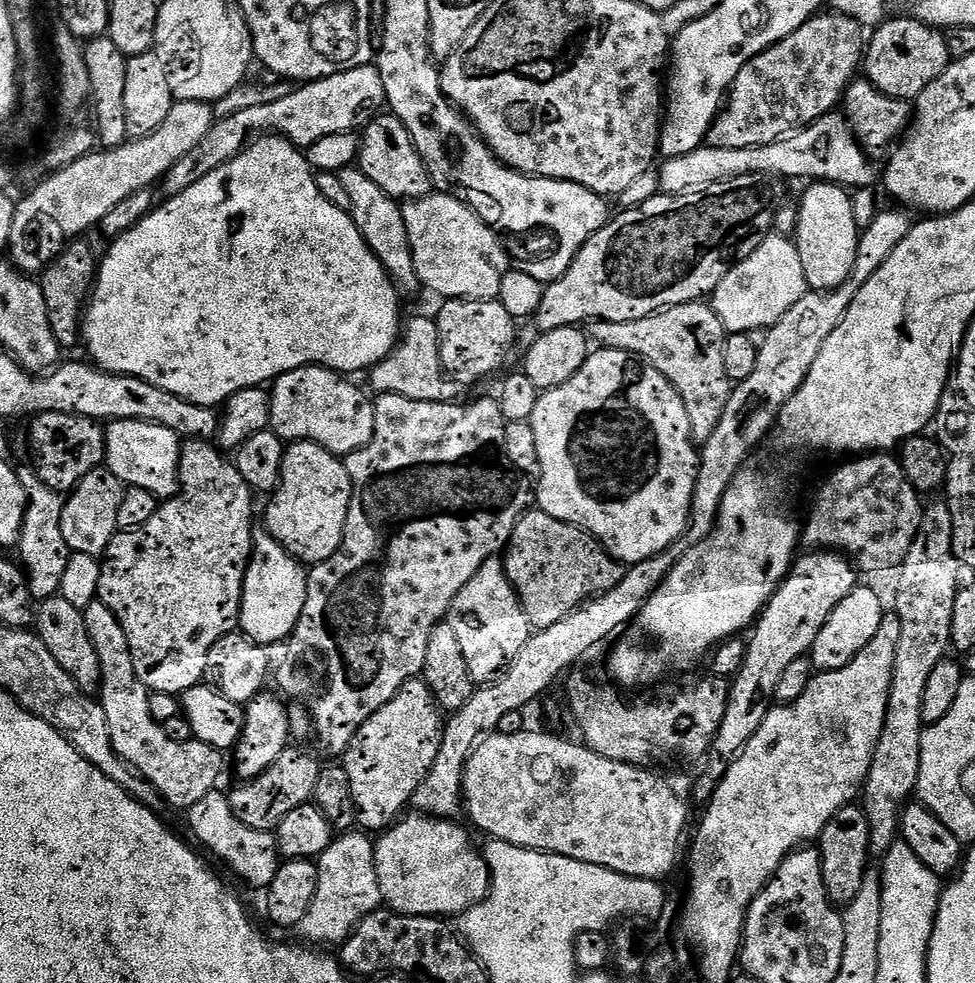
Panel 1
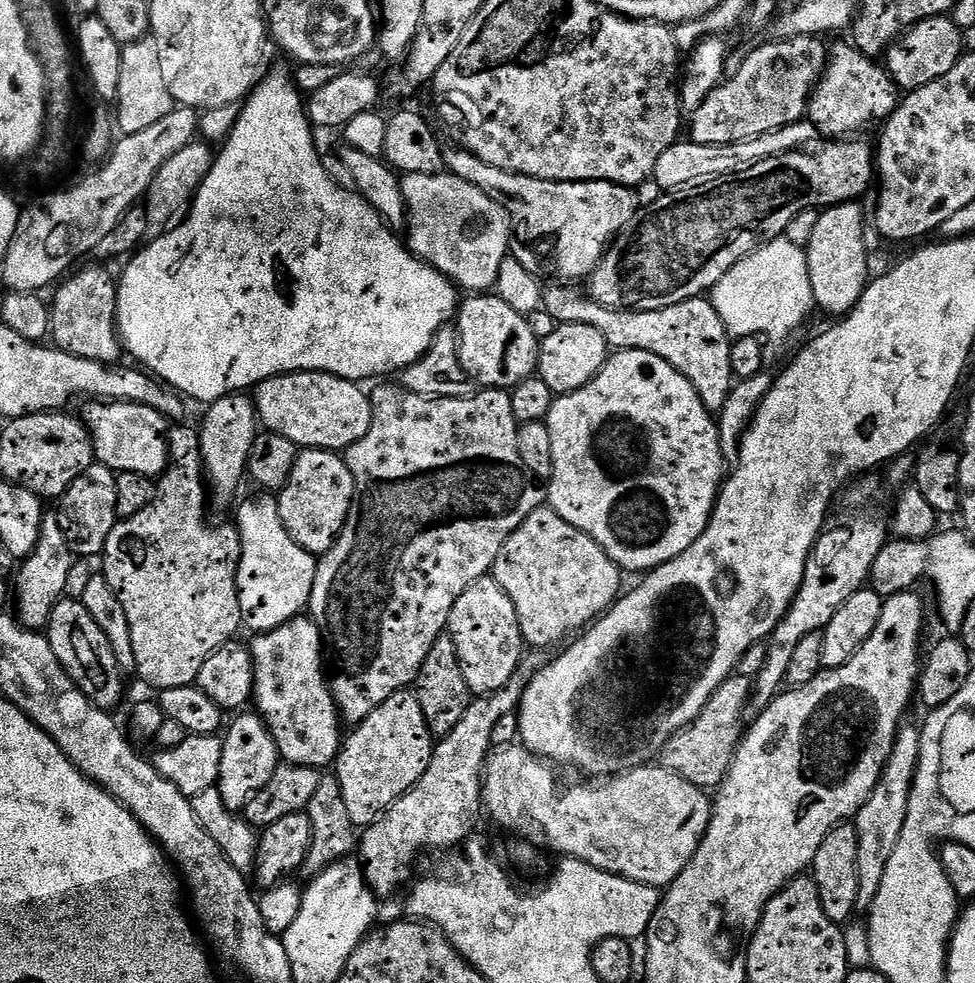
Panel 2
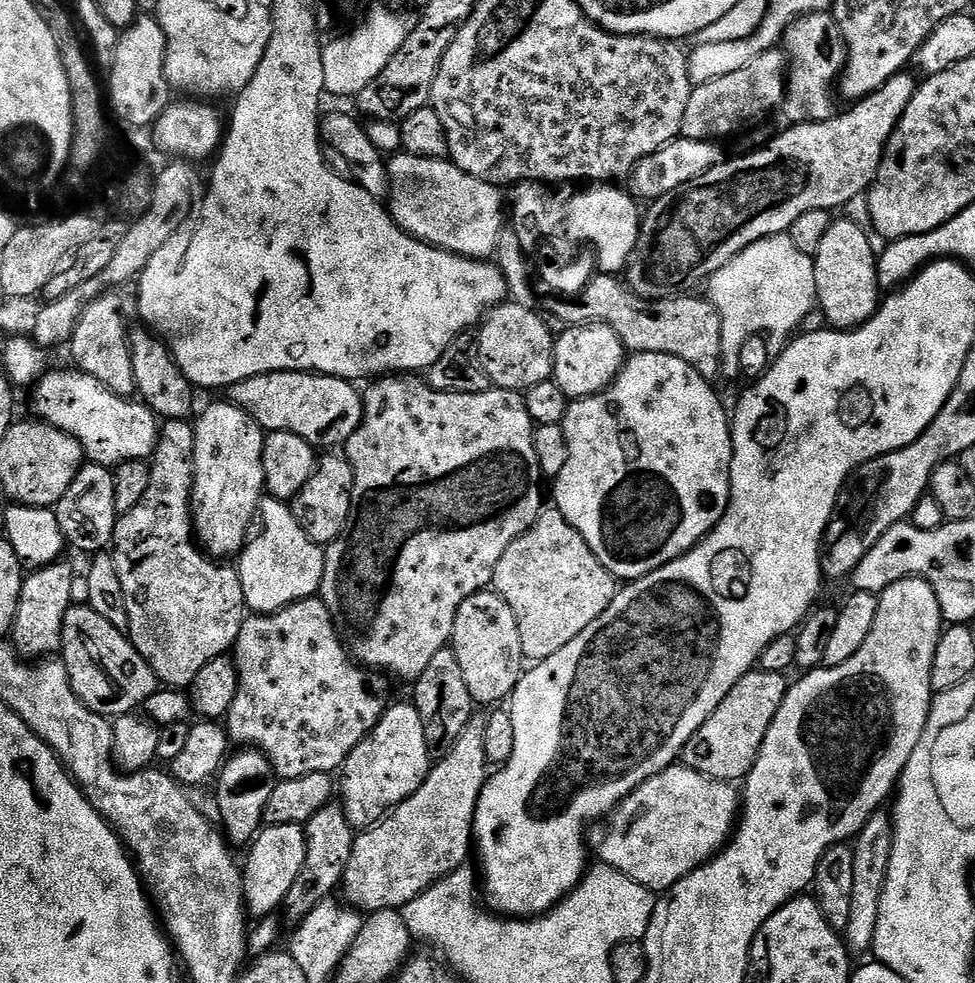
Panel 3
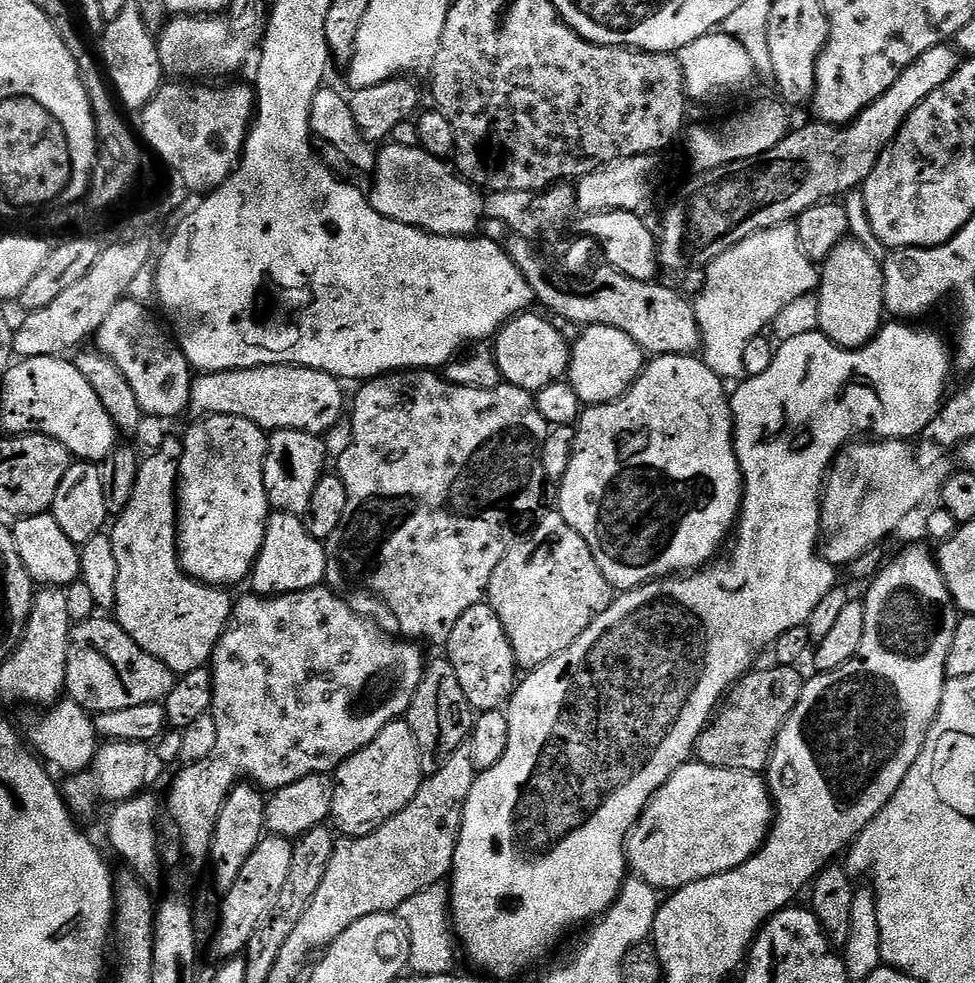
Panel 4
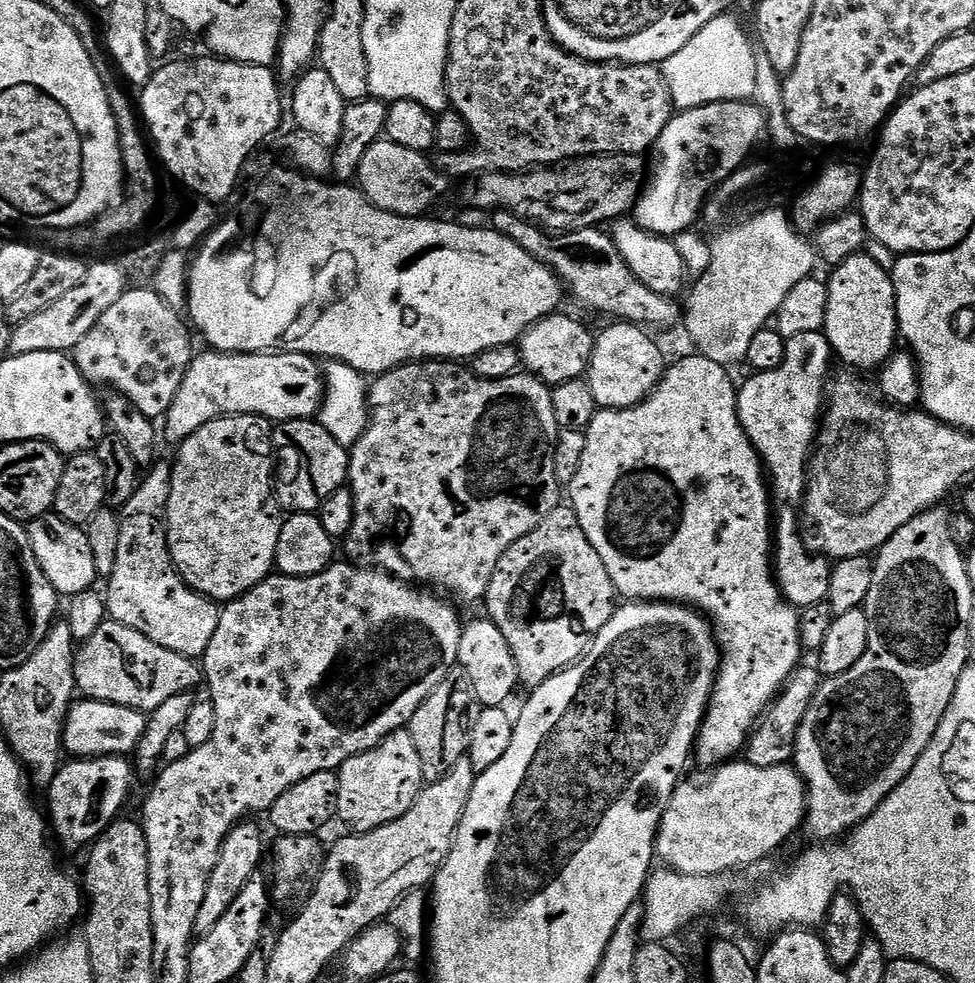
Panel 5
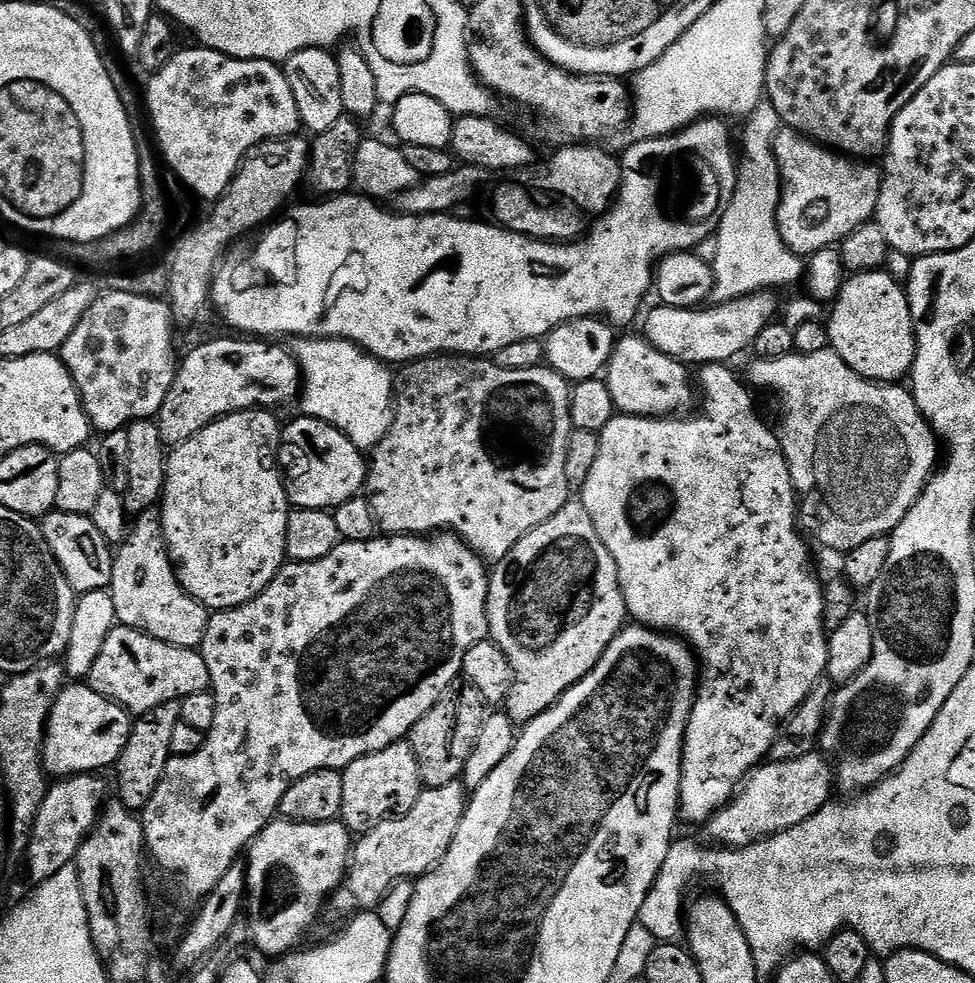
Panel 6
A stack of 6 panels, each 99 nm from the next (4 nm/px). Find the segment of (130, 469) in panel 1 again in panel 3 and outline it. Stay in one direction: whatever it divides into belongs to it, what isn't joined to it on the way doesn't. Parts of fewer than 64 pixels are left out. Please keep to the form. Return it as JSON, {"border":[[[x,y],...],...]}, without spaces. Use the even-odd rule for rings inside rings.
{"border":[[[79,370],[72,372],[45,371],[44,375],[36,381],[32,392],[32,408],[35,419],[53,424],[58,430],[74,437],[80,443],[80,449],[85,457],[93,464],[115,466],[125,464],[127,460],[147,461],[156,448],[158,435],[158,417],[148,409],[147,404],[135,402],[123,396],[115,396],[112,391],[90,378],[90,374]]]}

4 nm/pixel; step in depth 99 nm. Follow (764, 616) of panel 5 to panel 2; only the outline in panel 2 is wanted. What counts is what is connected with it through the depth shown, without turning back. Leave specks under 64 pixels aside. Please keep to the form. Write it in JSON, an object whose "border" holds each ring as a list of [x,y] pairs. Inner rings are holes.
{"border":[[[616,350],[608,357],[602,370],[586,386],[568,392],[565,396],[556,396],[550,406],[547,421],[550,432],[550,450],[554,452],[554,474],[546,484],[546,500],[550,507],[570,526],[590,534],[602,550],[621,570],[628,568],[632,572],[647,573],[649,570],[662,566],[674,558],[681,556],[686,549],[698,542],[700,535],[712,517],[716,505],[716,497],[720,494],[720,486],[726,476],[726,461],[720,445],[720,430],[713,413],[702,402],[698,390],[684,377],[683,372],[674,370],[670,362],[658,358],[658,354],[650,354],[646,350]]]}

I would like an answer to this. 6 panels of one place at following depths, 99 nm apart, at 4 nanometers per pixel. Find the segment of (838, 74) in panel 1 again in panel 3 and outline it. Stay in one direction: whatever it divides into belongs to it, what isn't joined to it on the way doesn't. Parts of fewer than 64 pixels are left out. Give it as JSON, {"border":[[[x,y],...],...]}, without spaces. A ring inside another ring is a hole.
{"border":[[[769,47],[765,51],[757,51],[742,70],[727,72],[722,78],[705,79],[693,87],[690,102],[686,102],[686,115],[682,118],[680,136],[683,139],[723,141],[723,136],[734,135],[740,124],[748,124],[783,105],[788,89],[786,56],[779,47]]]}

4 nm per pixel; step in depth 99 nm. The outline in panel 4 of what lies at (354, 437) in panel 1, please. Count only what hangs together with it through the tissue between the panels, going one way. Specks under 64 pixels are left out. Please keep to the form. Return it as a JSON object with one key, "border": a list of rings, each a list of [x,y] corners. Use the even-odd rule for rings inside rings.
{"border":[[[271,364],[261,368],[239,368],[225,372],[205,372],[192,381],[188,407],[196,418],[237,416],[265,430],[285,428],[323,437],[346,416],[346,400],[337,377],[313,368]]]}

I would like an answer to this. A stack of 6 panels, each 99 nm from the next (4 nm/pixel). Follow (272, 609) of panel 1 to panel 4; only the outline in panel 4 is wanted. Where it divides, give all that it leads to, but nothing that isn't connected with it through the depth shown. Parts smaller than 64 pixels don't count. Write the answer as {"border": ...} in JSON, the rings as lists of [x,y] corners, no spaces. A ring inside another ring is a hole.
{"border":[[[277,511],[275,514],[269,515],[267,536],[250,577],[251,591],[261,596],[270,597],[321,587],[325,583],[324,575],[328,572],[328,560],[330,564],[329,553],[328,556],[324,553],[324,547],[325,545],[321,541],[312,537],[312,533],[308,531],[307,523],[297,513]]]}

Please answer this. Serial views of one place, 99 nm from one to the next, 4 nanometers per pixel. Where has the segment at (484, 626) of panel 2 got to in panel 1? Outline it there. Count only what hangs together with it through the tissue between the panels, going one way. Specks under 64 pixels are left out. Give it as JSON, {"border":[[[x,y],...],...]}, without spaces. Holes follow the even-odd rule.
{"border":[[[500,558],[485,562],[478,574],[458,590],[458,598],[454,598],[446,622],[454,626],[462,658],[466,658],[466,670],[470,670],[470,678],[476,686],[495,684],[507,672],[514,658],[518,658],[522,646],[526,646],[534,631]]]}

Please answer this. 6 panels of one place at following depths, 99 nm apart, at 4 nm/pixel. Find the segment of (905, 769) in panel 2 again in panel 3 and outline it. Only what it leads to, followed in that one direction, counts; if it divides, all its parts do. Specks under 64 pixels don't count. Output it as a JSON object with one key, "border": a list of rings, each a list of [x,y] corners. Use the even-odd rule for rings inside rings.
{"border":[[[887,811],[875,812],[862,826],[851,845],[854,854],[854,886],[850,890],[850,922],[846,922],[842,939],[853,957],[871,953],[878,925],[879,903],[890,868],[891,847],[894,846],[893,817]]]}

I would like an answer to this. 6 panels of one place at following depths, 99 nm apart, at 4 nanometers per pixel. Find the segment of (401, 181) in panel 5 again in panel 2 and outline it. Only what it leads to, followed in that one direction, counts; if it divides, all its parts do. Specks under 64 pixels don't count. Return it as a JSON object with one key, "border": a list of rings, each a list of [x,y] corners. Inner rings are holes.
{"border":[[[447,171],[435,172],[434,174],[407,174],[401,179],[402,194],[404,195],[404,207],[406,209],[406,247],[409,252],[416,255],[419,260],[425,260],[431,268],[438,269],[444,276],[448,277],[457,289],[463,290],[468,294],[484,294],[489,290],[495,289],[498,272],[502,267],[504,259],[510,256],[508,250],[508,236],[510,240],[510,217],[504,210],[504,205],[499,200],[492,200],[480,188],[474,187],[470,182],[462,178],[453,176]]]}

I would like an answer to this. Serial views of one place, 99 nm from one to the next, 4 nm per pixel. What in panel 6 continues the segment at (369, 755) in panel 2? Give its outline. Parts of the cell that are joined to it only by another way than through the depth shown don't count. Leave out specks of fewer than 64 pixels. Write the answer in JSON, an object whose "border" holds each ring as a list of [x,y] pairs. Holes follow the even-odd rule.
{"border":[[[401,742],[386,746],[374,754],[366,754],[343,769],[342,810],[339,819],[353,834],[374,830],[382,822],[397,816],[405,816],[418,802],[422,785],[420,767],[411,743]]]}

